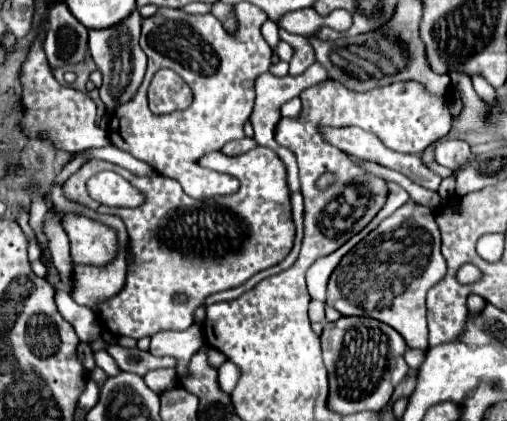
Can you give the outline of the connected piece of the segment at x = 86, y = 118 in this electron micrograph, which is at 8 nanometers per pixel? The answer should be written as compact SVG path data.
M37 30L37 36L27 52L25 62L19 70L19 82L21 82L21 118L19 126L27 138L41 138L49 144L53 144L57 150L63 152L81 152L87 148L101 148L107 146L107 132L99 128L97 124L97 108L95 102L79 90L61 86L49 68L49 62L43 52L43 32Z

